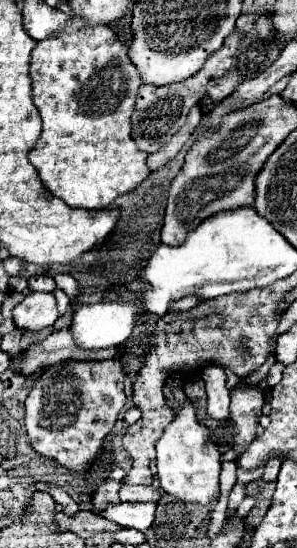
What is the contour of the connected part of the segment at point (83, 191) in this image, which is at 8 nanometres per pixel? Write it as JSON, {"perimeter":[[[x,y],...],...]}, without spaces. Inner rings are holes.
{"perimeter":[[[70,18],[66,22],[66,26],[62,26],[60,32],[56,32],[54,36],[50,38],[44,38],[36,44],[34,52],[32,52],[32,64],[30,64],[30,76],[32,76],[32,102],[34,106],[38,108],[38,114],[42,118],[42,134],[38,138],[38,142],[34,144],[34,148],[30,150],[28,154],[28,160],[30,164],[36,168],[38,172],[38,178],[42,180],[42,184],[48,188],[50,194],[54,194],[56,198],[60,198],[62,202],[66,202],[68,206],[72,208],[84,208],[84,210],[104,210],[108,208],[118,196],[122,194],[128,194],[130,190],[134,190],[140,182],[144,182],[150,174],[148,166],[146,166],[146,152],[142,152],[136,142],[132,142],[132,112],[134,112],[134,104],[136,104],[136,94],[138,94],[138,88],[142,86],[142,76],[140,72],[136,70],[136,66],[132,64],[132,60],[128,58],[128,46],[124,46],[116,32],[108,26],[108,24],[86,24],[82,18]]]}

